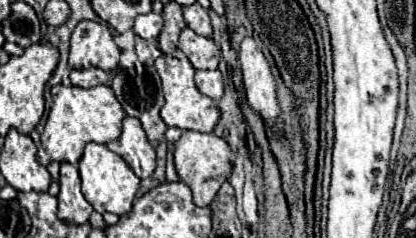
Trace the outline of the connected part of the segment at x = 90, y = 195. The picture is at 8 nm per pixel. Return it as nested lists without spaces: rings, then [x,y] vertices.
[[[98,143],[86,145],[84,155],[80,159],[80,179],[82,179],[82,195],[94,207],[94,211],[98,213],[108,211],[118,217],[128,215],[132,211],[132,201],[136,197],[140,179],[126,165],[126,161],[120,155],[112,153],[106,145],[98,145]]]

